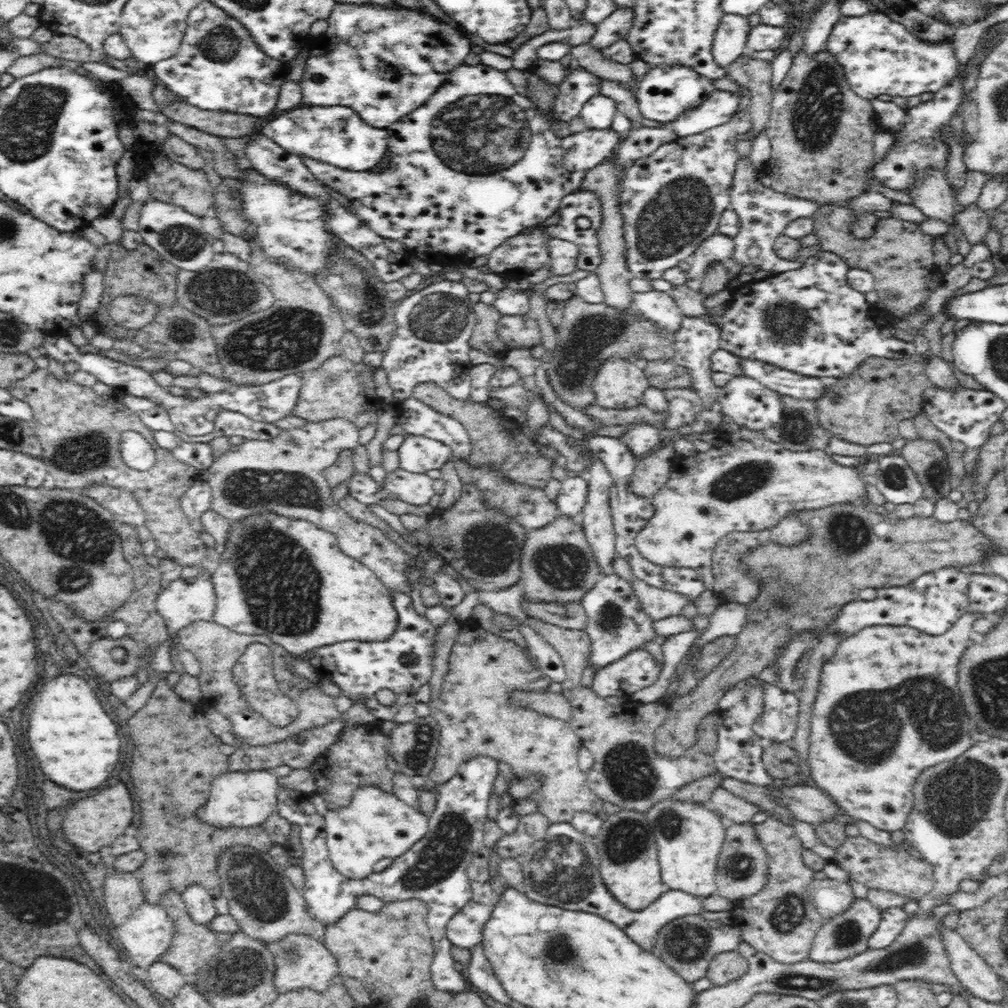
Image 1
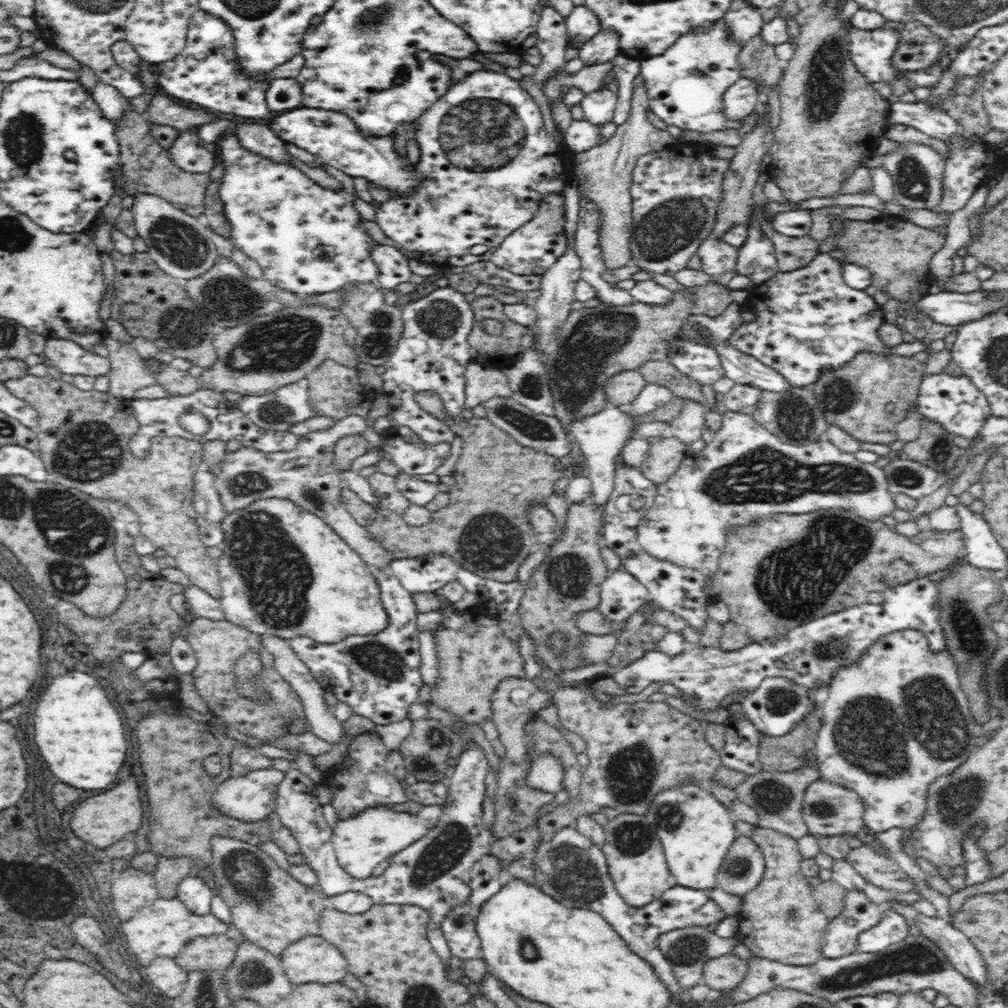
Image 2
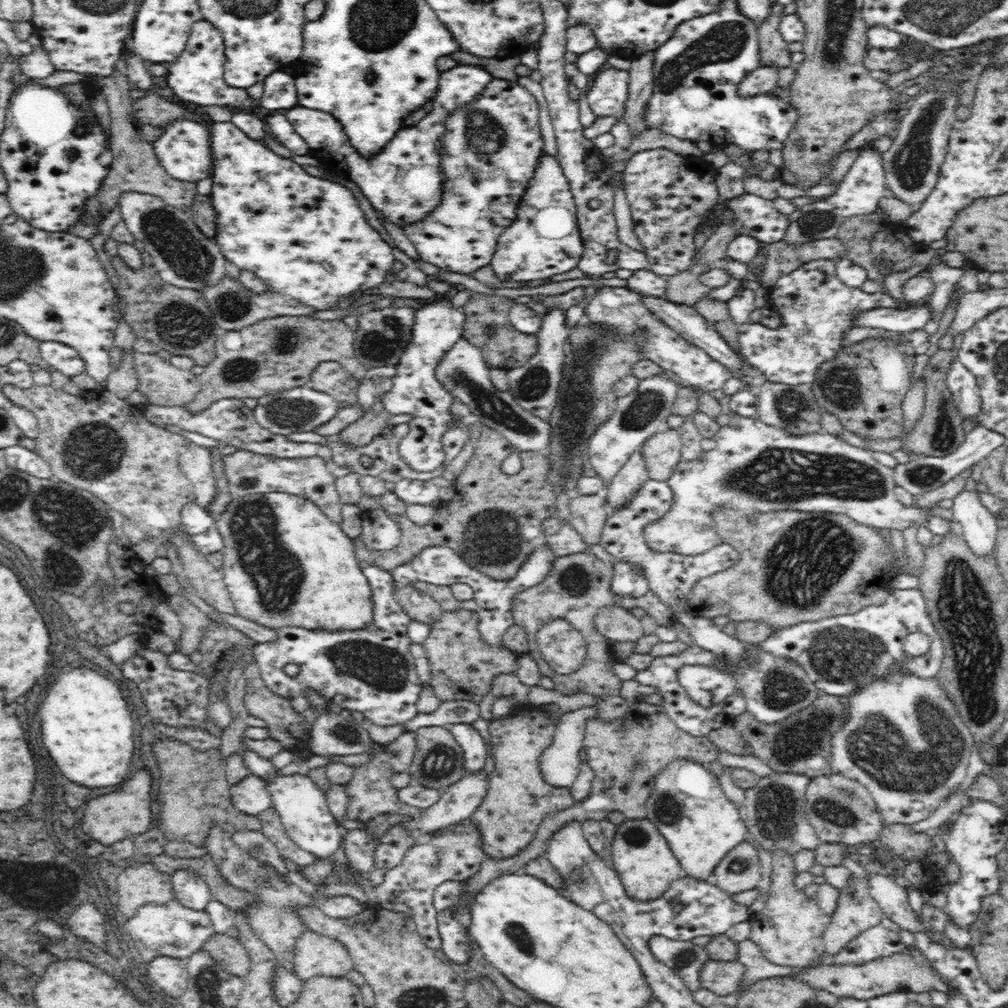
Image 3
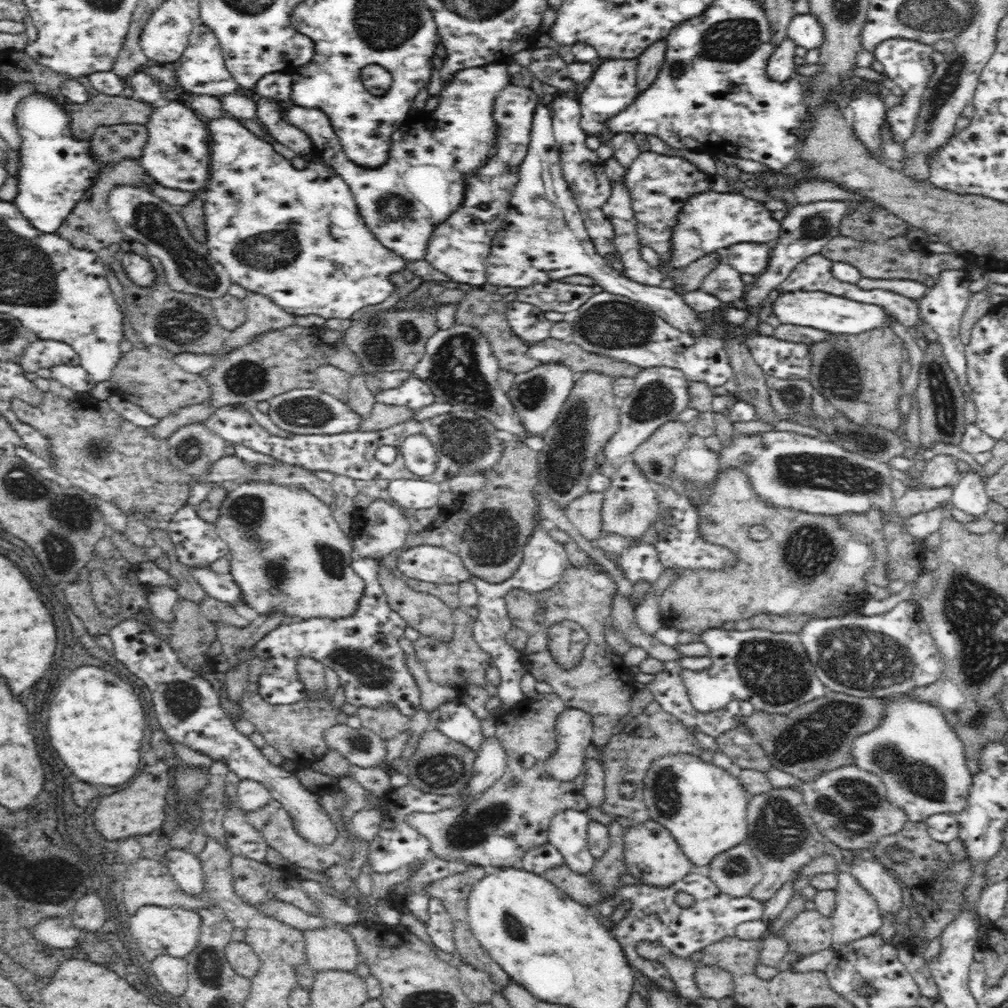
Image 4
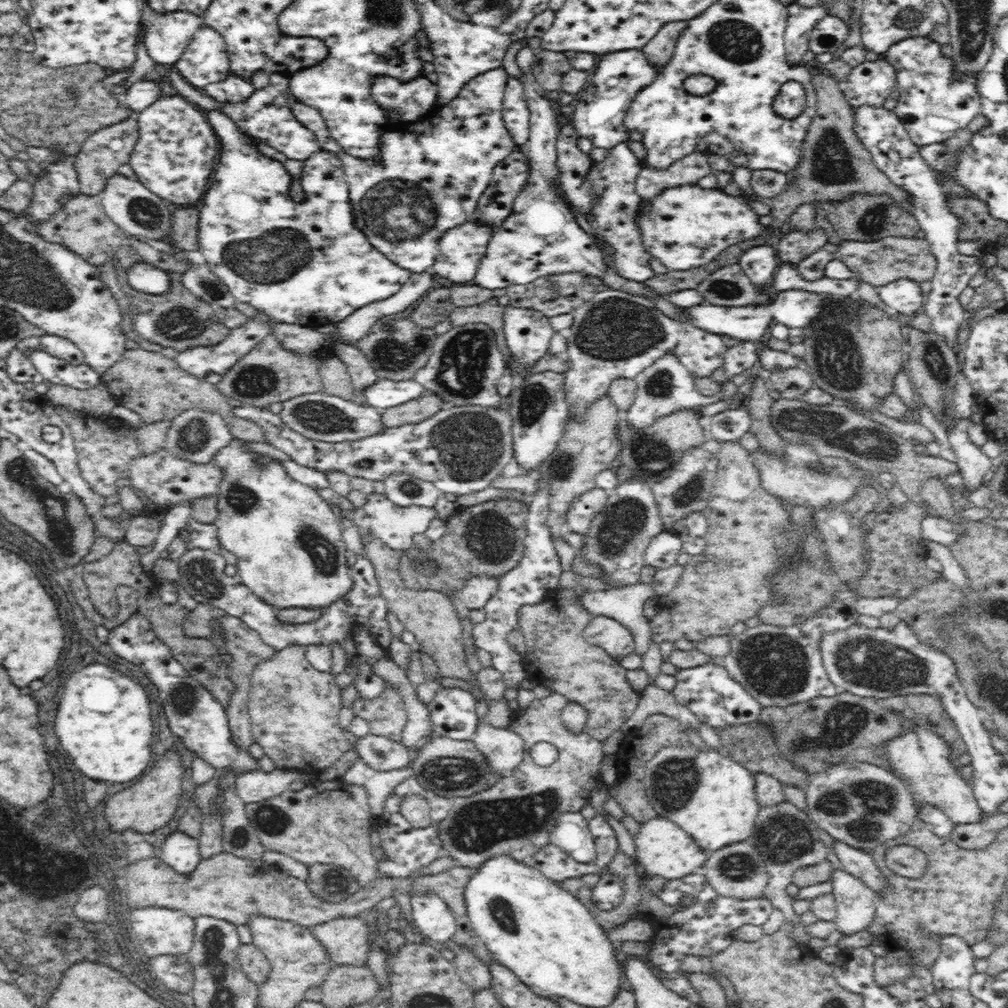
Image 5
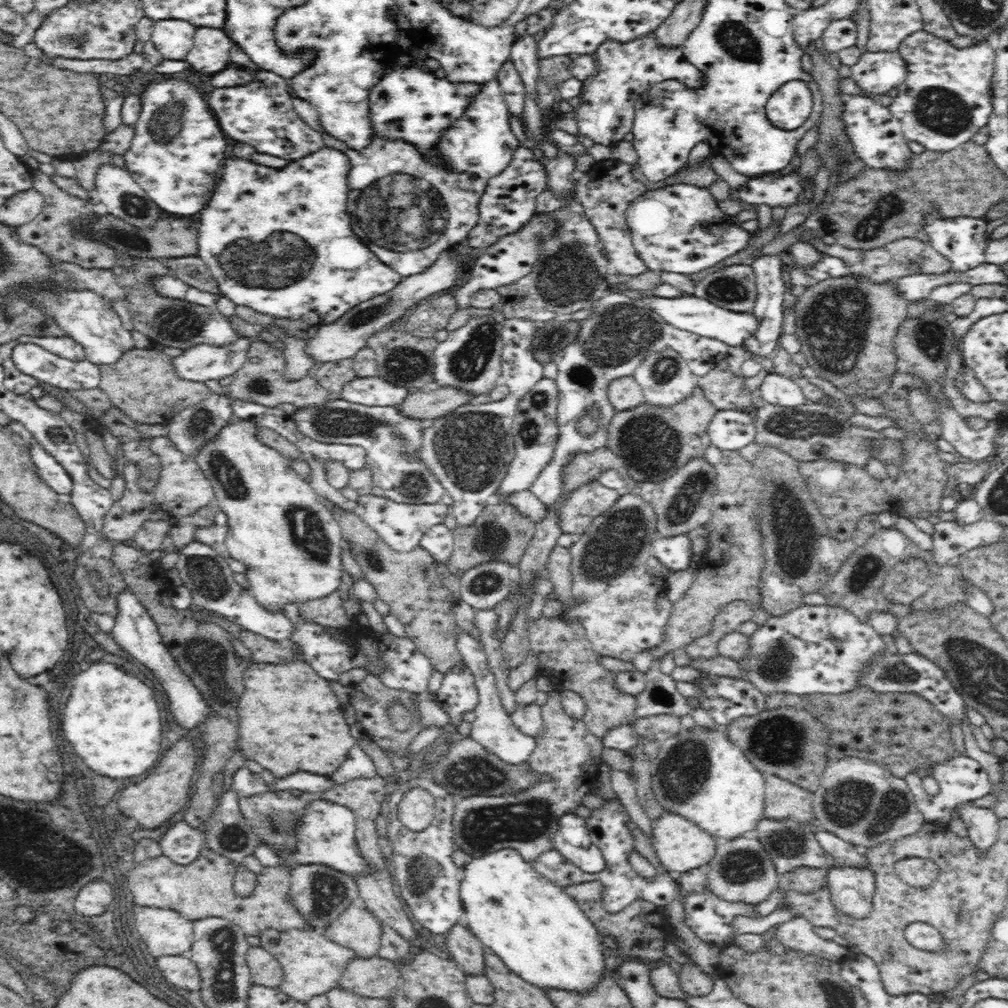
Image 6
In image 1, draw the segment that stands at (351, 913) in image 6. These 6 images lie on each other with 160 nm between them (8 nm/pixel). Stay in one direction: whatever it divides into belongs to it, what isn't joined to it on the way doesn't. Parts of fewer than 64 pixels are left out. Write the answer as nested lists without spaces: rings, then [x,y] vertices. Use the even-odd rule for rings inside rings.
[[[287,934],[279,941],[266,944],[275,962],[273,978],[276,991],[285,994],[299,989],[310,989],[318,993],[327,991],[331,979],[339,974],[336,957],[324,943],[307,934]]]

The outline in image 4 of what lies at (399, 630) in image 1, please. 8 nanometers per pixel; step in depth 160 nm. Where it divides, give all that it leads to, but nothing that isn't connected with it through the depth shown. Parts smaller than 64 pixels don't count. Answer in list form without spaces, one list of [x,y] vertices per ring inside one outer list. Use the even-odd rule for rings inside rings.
[[[354,557],[351,567],[364,581],[364,594],[358,600],[358,608],[348,618],[312,618],[308,620],[293,619],[292,622],[283,624],[281,628],[265,634],[253,647],[256,658],[265,663],[265,671],[261,672],[258,681],[258,690],[270,704],[286,706],[304,699],[305,686],[300,681],[296,671],[296,662],[302,656],[308,656],[329,666],[336,671],[339,684],[344,688],[345,702],[357,707],[384,708],[386,704],[393,704],[404,716],[414,716],[421,708],[420,687],[416,684],[414,676],[406,665],[405,653],[400,647],[399,638],[405,636],[406,621],[388,604],[385,592],[379,580],[379,564],[370,557]]]

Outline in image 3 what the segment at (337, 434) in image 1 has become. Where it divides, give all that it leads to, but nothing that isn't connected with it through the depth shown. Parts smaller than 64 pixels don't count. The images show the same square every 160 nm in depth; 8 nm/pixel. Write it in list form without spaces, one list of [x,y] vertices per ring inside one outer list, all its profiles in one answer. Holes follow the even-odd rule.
[[[238,449],[222,458],[222,468],[230,486],[230,493],[235,497],[270,492],[300,496],[314,503],[330,520],[338,524],[342,522],[343,504],[335,488],[336,477],[332,474],[331,464],[318,456],[278,458]]]

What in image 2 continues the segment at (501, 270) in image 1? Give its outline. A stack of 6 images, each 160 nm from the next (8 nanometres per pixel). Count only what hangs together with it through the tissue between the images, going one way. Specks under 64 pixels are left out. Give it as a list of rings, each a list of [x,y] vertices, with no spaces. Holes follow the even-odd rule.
[[[552,192],[540,200],[532,220],[520,226],[504,238],[502,244],[492,254],[491,261],[500,268],[504,268],[519,275],[541,275],[548,270],[559,256],[567,249],[564,236],[564,195],[563,192]]]

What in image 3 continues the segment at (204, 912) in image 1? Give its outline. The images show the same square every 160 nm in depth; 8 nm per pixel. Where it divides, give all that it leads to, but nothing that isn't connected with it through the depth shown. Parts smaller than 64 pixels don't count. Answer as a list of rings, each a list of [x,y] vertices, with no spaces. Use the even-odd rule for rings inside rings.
[[[183,869],[171,875],[173,894],[187,908],[205,911],[213,900],[209,886],[204,878],[194,871]]]

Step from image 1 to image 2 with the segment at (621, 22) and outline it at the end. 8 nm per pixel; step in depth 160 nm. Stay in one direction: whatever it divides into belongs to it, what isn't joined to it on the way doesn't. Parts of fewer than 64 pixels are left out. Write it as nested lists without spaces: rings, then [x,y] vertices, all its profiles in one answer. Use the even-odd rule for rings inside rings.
[[[600,29],[590,40],[579,48],[579,58],[584,65],[595,65],[612,61],[620,55],[620,45],[616,31]]]

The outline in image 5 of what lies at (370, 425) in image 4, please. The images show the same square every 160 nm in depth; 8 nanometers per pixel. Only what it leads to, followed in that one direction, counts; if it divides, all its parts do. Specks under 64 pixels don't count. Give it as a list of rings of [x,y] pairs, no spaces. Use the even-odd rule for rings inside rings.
[[[426,393],[420,399],[381,410],[382,425],[386,430],[394,430],[404,424],[418,424],[446,407],[438,395]]]

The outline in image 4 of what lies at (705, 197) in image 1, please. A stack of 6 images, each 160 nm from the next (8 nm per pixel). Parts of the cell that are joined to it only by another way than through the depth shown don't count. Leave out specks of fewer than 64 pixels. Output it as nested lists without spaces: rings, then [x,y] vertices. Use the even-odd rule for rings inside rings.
[[[647,151],[640,153],[629,164],[625,173],[625,186],[631,196],[631,205],[637,222],[636,232],[641,244],[655,251],[665,266],[671,266],[672,228],[676,226],[684,202],[697,193],[710,191],[710,183],[709,174],[700,171],[683,157],[664,156]]]

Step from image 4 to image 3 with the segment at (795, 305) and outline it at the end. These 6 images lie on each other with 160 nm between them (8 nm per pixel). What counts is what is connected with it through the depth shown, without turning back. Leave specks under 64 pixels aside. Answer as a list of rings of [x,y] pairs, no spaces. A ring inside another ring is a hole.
[[[925,305],[909,306],[906,310],[892,307],[872,308],[856,316],[856,326],[890,331],[905,337],[913,330],[924,329],[928,320],[932,320],[932,309]]]

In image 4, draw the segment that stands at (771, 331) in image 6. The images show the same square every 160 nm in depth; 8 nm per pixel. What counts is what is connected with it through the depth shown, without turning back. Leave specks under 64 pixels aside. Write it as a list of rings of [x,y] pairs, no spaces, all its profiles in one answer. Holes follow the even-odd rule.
[[[739,242],[724,249],[723,260],[741,275],[760,274],[769,265],[771,249],[771,245],[767,243]]]

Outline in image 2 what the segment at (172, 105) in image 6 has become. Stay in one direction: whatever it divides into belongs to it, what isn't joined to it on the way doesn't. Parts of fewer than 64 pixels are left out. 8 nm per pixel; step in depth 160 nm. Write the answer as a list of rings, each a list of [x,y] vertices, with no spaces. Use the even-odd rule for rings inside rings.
[[[198,127],[189,130],[180,131],[177,140],[168,150],[171,160],[182,170],[188,172],[208,173],[216,164],[216,155],[208,152],[204,145],[204,141],[200,139],[197,133]]]

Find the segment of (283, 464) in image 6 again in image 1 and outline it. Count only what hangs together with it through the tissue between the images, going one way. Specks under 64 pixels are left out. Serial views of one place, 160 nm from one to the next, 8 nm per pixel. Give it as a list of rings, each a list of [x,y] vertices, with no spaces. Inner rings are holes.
[[[260,512],[260,514],[254,514],[243,520],[232,522],[230,532],[228,532],[228,540],[226,540],[224,547],[221,549],[218,563],[214,565],[214,569],[212,570],[211,580],[214,582],[213,587],[216,595],[216,606],[213,614],[214,622],[240,634],[250,634],[250,636],[252,634],[264,634],[264,636],[271,638],[273,643],[278,644],[295,656],[303,657],[308,650],[345,641],[373,642],[388,640],[397,628],[398,615],[396,609],[394,609],[394,605],[392,605],[391,590],[358,559],[348,556],[339,547],[335,535],[331,532],[326,532],[322,528],[318,528],[307,520],[293,520],[293,518],[280,516],[273,512]]]

